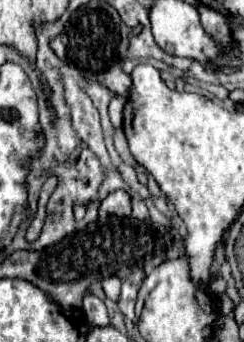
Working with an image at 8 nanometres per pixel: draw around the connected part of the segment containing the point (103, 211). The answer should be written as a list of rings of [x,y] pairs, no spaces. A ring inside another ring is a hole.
[[[123,189],[111,191],[100,202],[98,216],[101,223],[105,222],[108,216],[129,217],[129,215],[131,215],[131,197]]]

